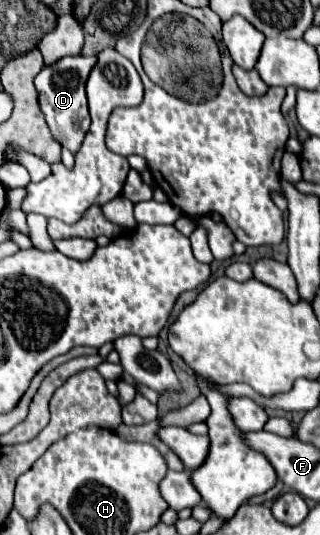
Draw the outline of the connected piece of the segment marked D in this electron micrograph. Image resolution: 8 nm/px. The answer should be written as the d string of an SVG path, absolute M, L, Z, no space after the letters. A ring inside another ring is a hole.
M83 55L63 57L57 63L43 67L43 73L39 73L35 77L35 87L39 91L39 105L45 115L45 121L49 125L53 137L63 147L67 147L71 153L75 153L81 147L83 137L91 123L89 111L87 111L85 83L87 83L91 69L95 67L95 61L97 61L97 57L83 57Z

